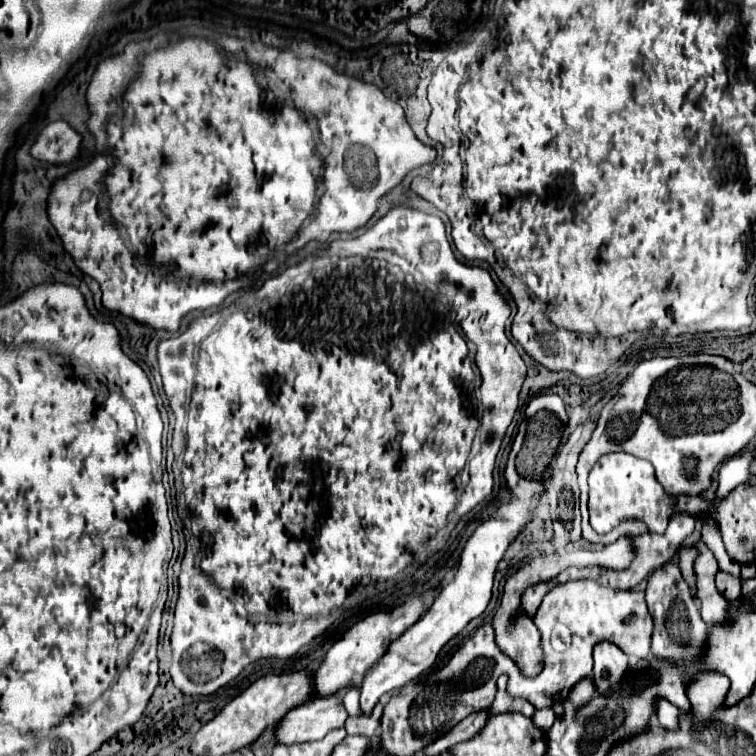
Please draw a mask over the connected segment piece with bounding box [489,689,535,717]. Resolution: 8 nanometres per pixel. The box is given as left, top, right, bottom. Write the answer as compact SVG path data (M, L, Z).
M499 689L493 703L489 705L491 709L491 715L497 715L497 713L521 713L525 717L531 717L533 715L533 705L521 697L511 697L505 689Z

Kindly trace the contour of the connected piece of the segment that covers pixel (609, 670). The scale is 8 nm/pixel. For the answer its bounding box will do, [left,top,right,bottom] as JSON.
[593,641,629,693]

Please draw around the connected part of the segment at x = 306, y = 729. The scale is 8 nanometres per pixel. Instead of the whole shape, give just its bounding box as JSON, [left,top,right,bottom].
[273,697,345,745]

